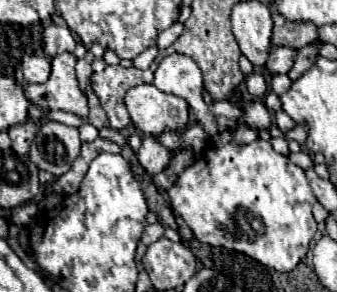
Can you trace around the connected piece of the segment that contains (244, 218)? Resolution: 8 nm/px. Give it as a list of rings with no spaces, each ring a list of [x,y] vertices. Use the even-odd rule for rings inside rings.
[[[171,54],[163,58],[155,70],[153,84],[163,92],[185,98],[196,121],[212,139],[212,145],[205,150],[203,158],[185,168],[169,190],[173,212],[183,216],[187,226],[193,230],[193,236],[203,244],[243,252],[259,264],[279,272],[293,270],[309,252],[309,244],[317,232],[311,214],[311,206],[317,198],[303,168],[277,154],[269,140],[259,138],[245,146],[235,144],[233,136],[240,127],[241,94],[235,90],[225,100],[205,104],[202,73],[189,56]]]

